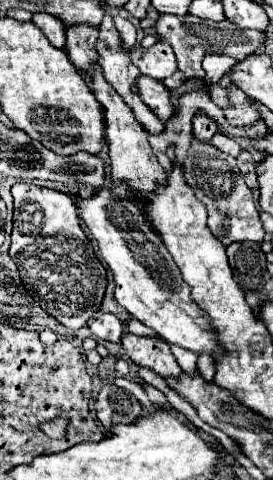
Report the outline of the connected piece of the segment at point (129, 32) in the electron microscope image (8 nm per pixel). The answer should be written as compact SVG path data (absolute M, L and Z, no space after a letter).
M113 16L113 22L115 22L115 28L119 30L119 34L121 34L121 40L123 40L123 44L125 44L125 50L131 50L133 48L133 44L135 44L135 36L137 36L137 32L135 32L135 26L127 20L127 18L123 18L123 16Z

